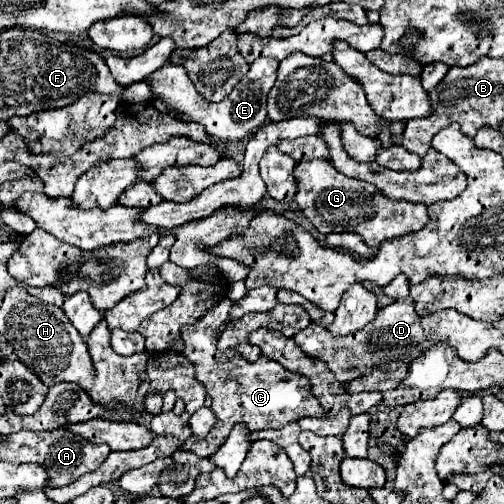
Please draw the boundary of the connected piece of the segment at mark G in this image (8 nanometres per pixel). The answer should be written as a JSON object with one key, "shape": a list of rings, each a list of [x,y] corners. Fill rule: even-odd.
{"shape":[[[302,161],[296,165],[294,173],[298,181],[298,195],[294,201],[300,211],[312,221],[312,225],[324,235],[350,231],[362,235],[370,247],[378,247],[384,241],[416,233],[428,223],[428,209],[424,205],[408,205],[408,201],[388,201],[388,197],[380,195],[374,185],[358,179],[348,179],[346,175],[338,173],[330,161]]]}

